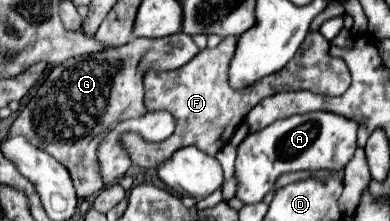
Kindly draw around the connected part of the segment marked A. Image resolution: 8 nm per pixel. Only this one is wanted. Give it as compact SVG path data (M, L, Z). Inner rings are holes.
M311 112L301 116L289 116L273 122L271 126L247 136L237 148L235 178L237 198L243 204L261 202L267 192L273 190L279 176L297 170L343 170L357 150L357 126L355 122L331 114Z

